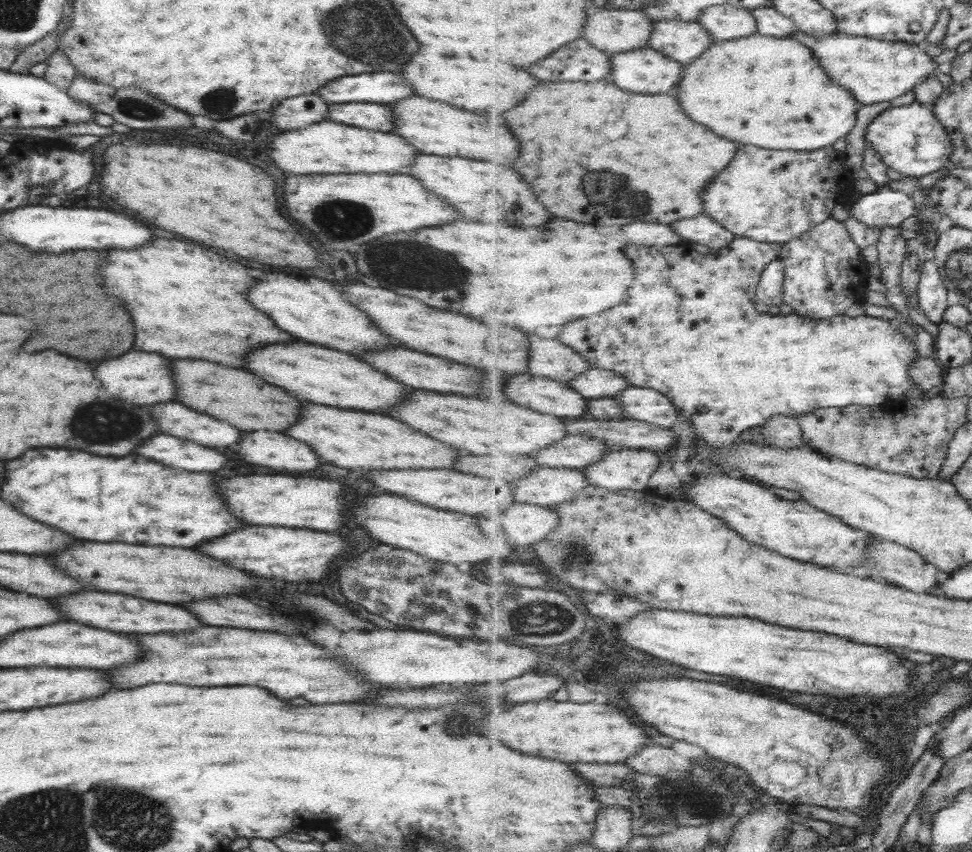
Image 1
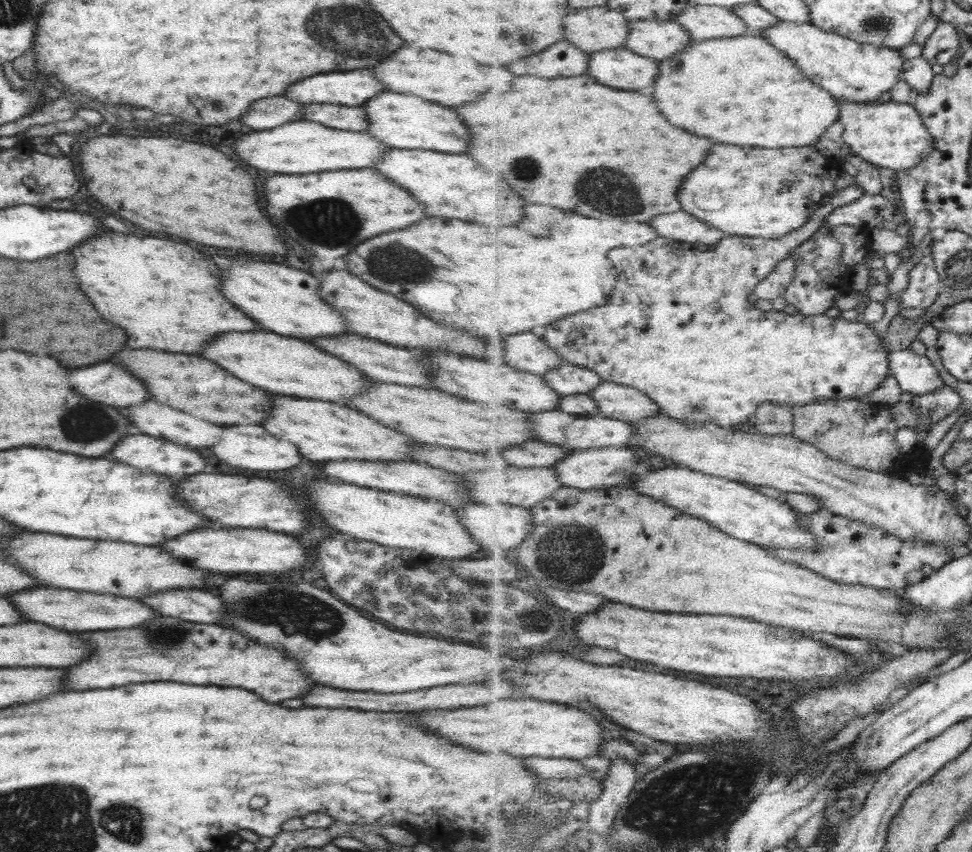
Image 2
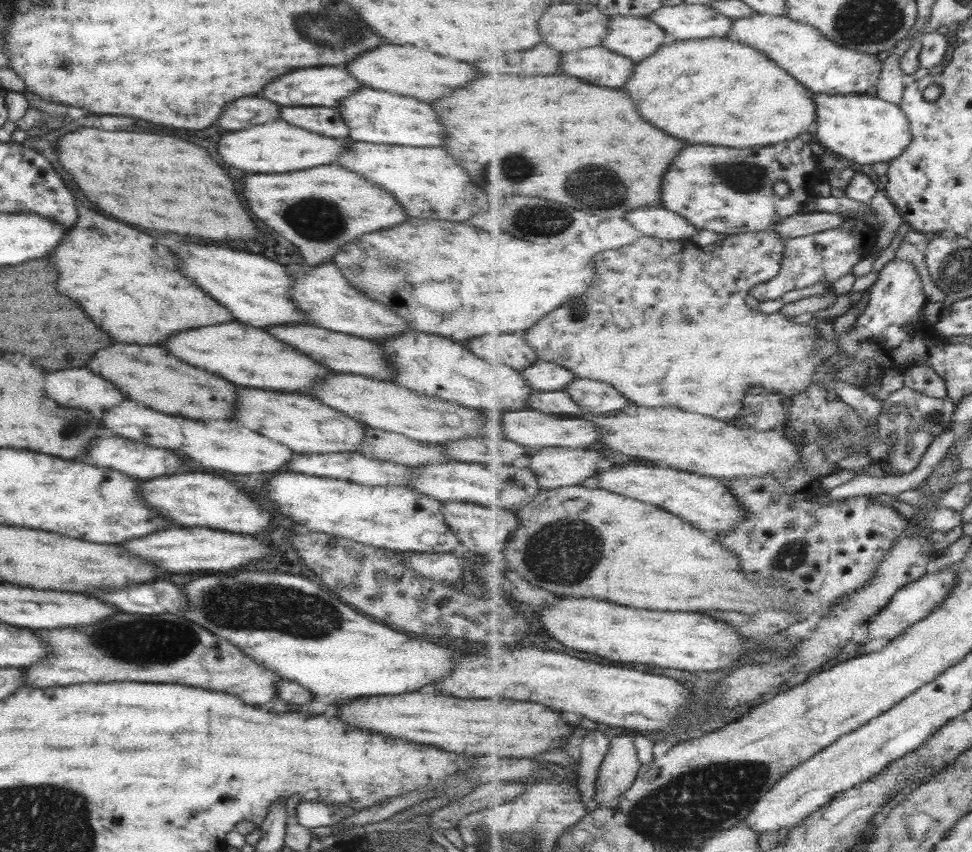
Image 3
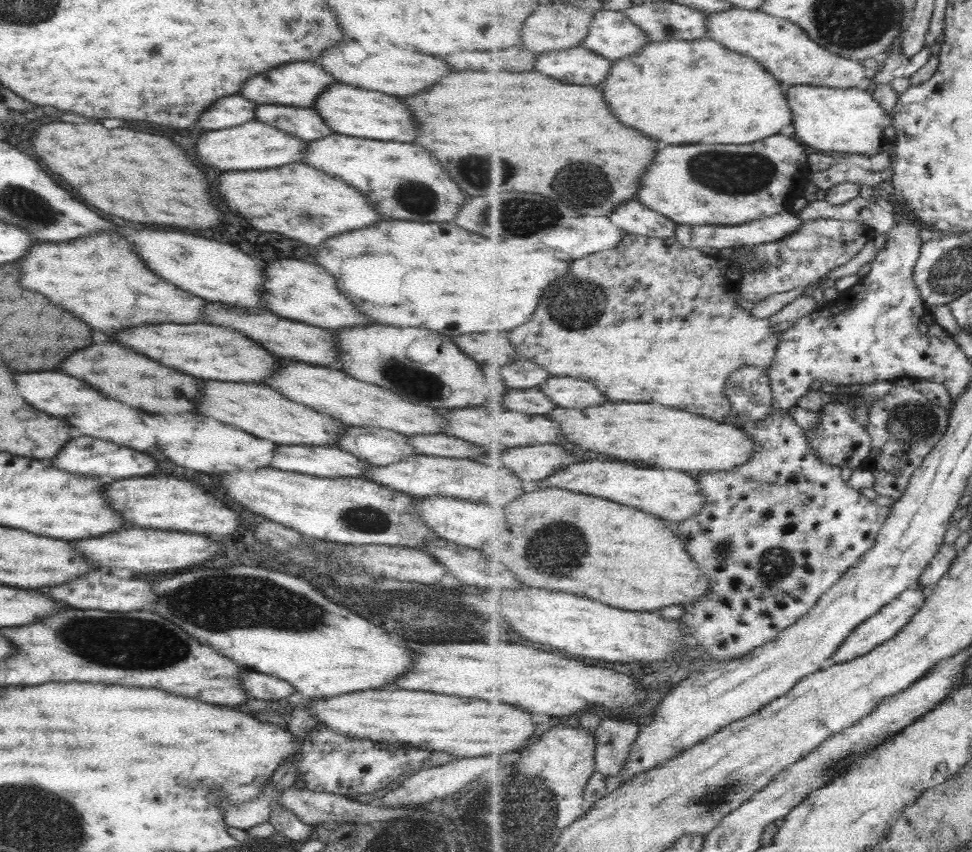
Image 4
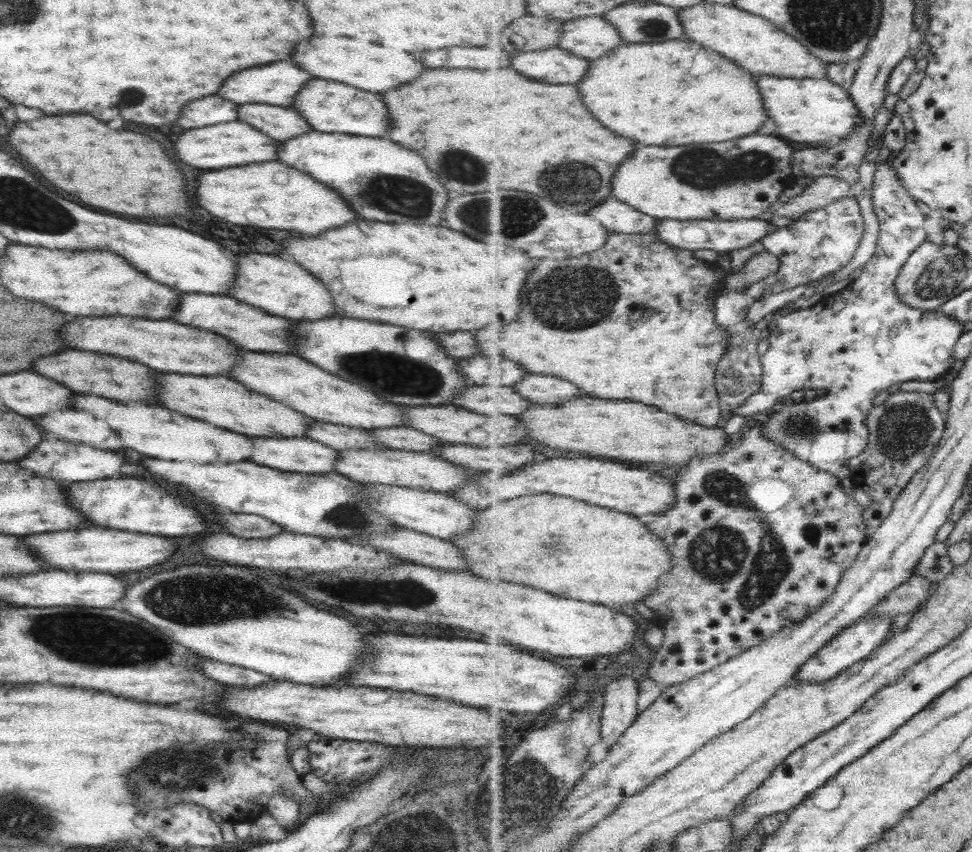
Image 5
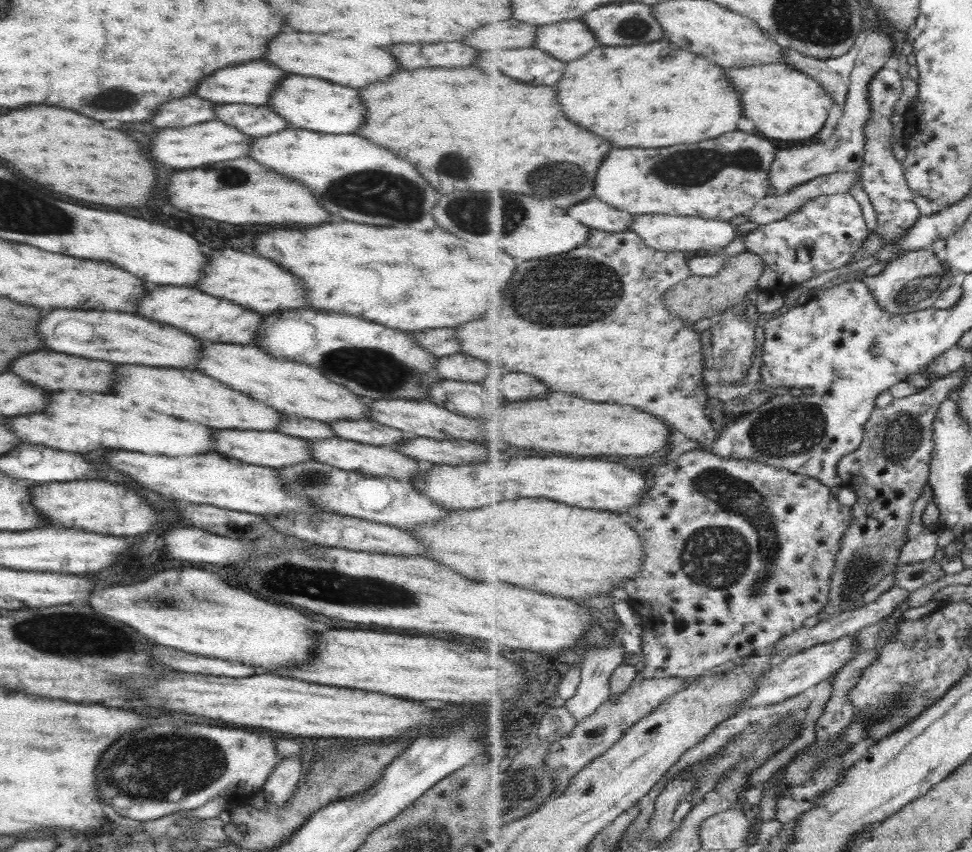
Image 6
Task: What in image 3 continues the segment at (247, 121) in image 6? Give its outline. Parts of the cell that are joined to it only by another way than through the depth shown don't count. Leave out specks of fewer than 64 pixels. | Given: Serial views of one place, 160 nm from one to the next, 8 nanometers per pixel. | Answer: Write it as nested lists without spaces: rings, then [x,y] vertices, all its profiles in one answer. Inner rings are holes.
[[[279,108],[279,118],[287,124],[317,132],[329,138],[347,138],[347,126],[335,108]]]

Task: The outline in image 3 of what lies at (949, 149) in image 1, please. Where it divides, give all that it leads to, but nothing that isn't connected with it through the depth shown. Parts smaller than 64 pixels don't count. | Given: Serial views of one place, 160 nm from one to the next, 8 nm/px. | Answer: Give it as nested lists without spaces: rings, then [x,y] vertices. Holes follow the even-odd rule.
[[[815,93],[817,102],[816,141],[828,152],[859,165],[887,162],[903,156],[913,144],[912,122],[897,104],[866,95]]]

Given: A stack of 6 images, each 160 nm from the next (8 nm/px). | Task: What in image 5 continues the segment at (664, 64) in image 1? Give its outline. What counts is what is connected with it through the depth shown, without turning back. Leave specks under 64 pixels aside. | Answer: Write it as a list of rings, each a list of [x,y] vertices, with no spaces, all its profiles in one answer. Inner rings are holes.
[[[557,46],[512,53],[510,68],[548,84],[578,85],[589,74],[591,67],[591,59],[577,56]]]

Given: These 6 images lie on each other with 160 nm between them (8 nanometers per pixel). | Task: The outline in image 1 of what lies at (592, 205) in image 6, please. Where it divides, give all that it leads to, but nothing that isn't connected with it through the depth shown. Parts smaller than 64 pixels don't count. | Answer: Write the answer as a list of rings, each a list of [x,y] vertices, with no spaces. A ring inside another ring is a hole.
[[[703,214],[681,219],[679,222],[671,224],[671,227],[688,242],[703,244],[716,250],[728,247],[737,237],[734,232],[727,230],[719,222],[710,216],[703,216]]]

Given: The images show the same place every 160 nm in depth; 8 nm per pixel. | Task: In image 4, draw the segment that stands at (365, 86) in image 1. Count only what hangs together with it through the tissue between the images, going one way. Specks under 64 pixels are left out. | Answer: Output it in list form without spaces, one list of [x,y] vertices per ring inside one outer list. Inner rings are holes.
[[[295,62],[295,64],[283,64],[279,68],[273,68],[269,72],[257,74],[249,80],[245,80],[245,86],[239,88],[239,96],[247,98],[253,104],[281,104],[281,106],[295,106],[295,108],[307,108],[313,104],[315,96],[335,82],[329,74],[325,74],[317,64],[311,62]]]

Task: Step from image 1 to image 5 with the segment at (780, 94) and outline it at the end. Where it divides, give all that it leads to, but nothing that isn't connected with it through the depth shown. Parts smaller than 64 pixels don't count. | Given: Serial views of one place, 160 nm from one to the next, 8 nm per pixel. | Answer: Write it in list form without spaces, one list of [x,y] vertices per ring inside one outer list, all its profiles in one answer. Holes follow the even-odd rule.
[[[687,38],[657,44],[623,43],[615,51],[592,59],[591,66],[589,74],[577,85],[585,106],[607,128],[635,142],[641,140],[649,146],[665,147],[729,142],[757,132],[769,118],[765,97],[758,86],[759,75],[749,73],[729,57]]]

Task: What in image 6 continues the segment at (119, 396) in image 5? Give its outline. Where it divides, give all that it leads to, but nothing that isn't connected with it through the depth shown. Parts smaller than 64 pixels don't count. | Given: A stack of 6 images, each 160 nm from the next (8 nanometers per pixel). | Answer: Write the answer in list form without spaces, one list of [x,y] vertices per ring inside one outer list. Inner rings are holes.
[[[33,352],[21,356],[9,364],[13,374],[21,376],[21,380],[41,388],[41,390],[91,390],[91,392],[109,392],[111,388],[111,370],[113,366],[101,360],[81,360],[77,356],[65,356],[57,352]]]

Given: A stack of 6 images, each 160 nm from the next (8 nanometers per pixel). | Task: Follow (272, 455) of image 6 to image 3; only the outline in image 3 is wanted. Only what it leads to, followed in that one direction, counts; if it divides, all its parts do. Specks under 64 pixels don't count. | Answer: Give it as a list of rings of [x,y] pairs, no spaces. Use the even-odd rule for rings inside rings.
[[[357,451],[335,452],[335,454],[301,454],[287,462],[289,472],[349,481],[363,486],[408,486],[408,476],[412,467],[385,462],[363,456]]]

